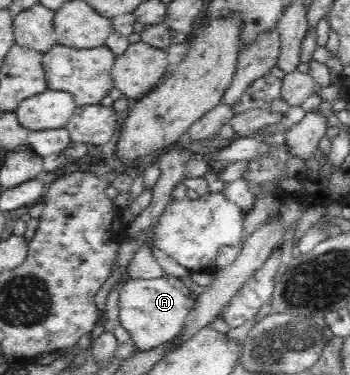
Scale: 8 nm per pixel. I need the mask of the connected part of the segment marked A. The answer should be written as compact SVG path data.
M165 275L157 279L131 279L121 287L118 299L120 325L131 335L139 351L153 349L175 339L194 300L177 278Z

